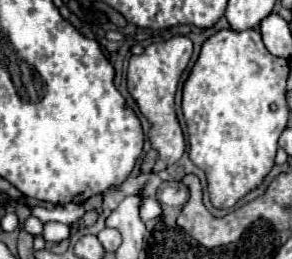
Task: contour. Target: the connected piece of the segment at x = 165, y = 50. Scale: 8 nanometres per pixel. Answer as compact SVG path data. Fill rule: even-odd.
M174 36L166 42L160 44L150 44L144 54L132 56L128 64L128 92L136 100L140 112L146 116L150 122L150 132L148 140L152 142L152 148L158 152L158 160L152 168L152 172L162 172L170 164L178 162L180 156L184 154L184 136L182 128L176 118L174 110L174 98L176 98L176 88L180 82L180 76L184 74L188 62L192 58L192 42L186 36Z

